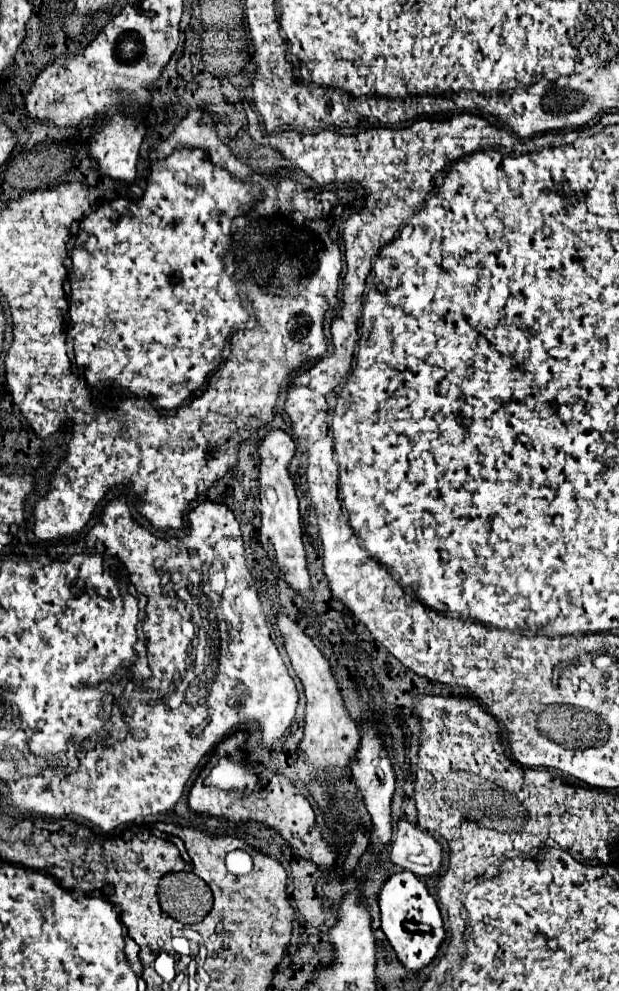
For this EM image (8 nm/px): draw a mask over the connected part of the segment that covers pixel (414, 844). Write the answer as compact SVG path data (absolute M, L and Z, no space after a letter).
M399 820L397 832L389 844L389 858L415 876L433 876L441 868L443 848L431 834L407 820Z

